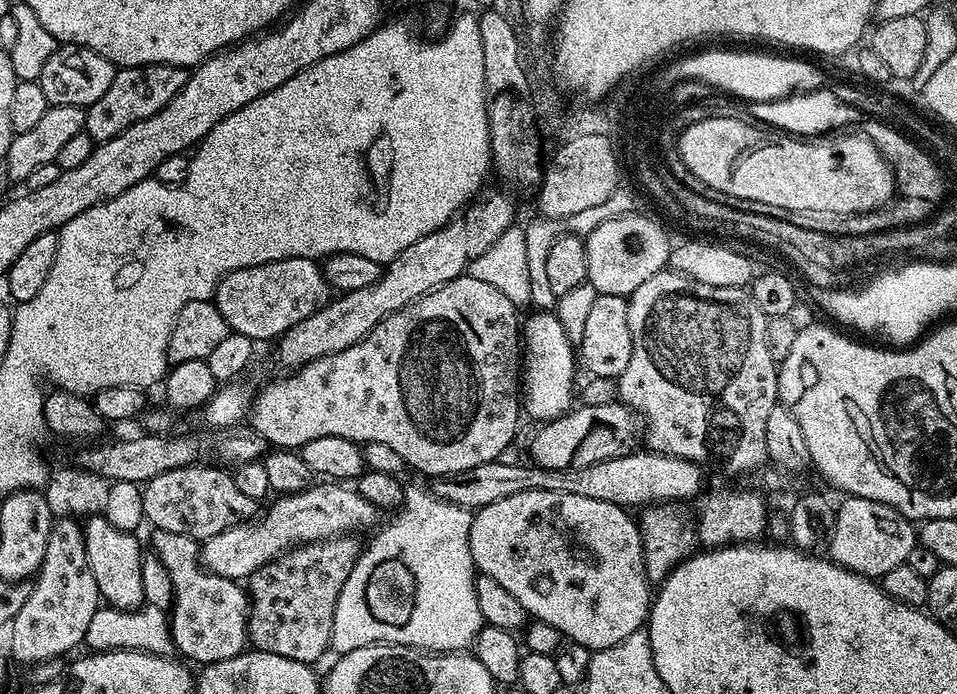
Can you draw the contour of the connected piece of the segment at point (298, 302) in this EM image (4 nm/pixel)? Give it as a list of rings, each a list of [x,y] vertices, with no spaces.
[[[286,258],[226,274],[222,282],[218,282],[214,303],[231,331],[246,334],[246,338],[260,342],[275,341],[283,336],[286,330],[323,308],[329,296],[329,282],[316,260]]]

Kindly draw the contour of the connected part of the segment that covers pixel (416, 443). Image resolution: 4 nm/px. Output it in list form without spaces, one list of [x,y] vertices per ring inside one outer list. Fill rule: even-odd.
[[[470,274],[454,278],[378,322],[378,326],[374,326],[374,330],[370,330],[370,334],[366,334],[366,338],[362,338],[354,346],[311,360],[285,375],[288,376],[285,380],[270,381],[260,393],[257,391],[252,397],[250,426],[255,432],[262,434],[269,445],[276,448],[299,450],[314,438],[346,438],[361,446],[382,442],[400,454],[409,469],[417,468],[418,471],[425,472],[428,478],[449,476],[455,472],[470,470],[470,466],[482,466],[482,462],[496,460],[498,454],[517,439],[516,423],[522,417],[522,320],[521,317],[516,317],[516,312],[517,305],[512,304],[510,298],[502,294],[502,290],[494,290],[494,286],[482,282],[482,278],[474,278]]]

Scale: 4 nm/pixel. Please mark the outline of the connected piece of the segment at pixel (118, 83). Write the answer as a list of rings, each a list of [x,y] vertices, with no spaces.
[[[143,64],[140,68],[120,68],[114,82],[98,102],[89,104],[84,113],[84,132],[93,142],[109,140],[122,130],[134,126],[134,122],[142,122],[142,118],[150,118],[150,114],[158,114],[182,90],[188,80],[189,69],[175,68],[172,64]]]

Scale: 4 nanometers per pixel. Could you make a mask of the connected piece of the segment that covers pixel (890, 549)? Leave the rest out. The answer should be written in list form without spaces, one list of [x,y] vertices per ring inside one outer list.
[[[849,495],[843,499],[841,504],[835,505],[834,526],[826,541],[832,563],[869,578],[882,578],[894,570],[894,566],[907,564],[910,550],[918,547],[917,525],[882,502]]]

